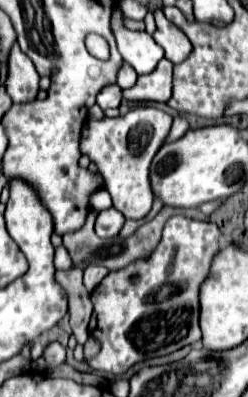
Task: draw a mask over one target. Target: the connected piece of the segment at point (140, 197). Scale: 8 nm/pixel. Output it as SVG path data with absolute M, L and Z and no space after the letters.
M135 107L127 115L101 121L85 121L81 129L81 155L87 155L91 163L97 165L103 175L105 189L113 199L113 207L119 209L127 219L143 219L151 211L153 189L149 179L149 167L157 153L163 147L173 117L155 107Z

